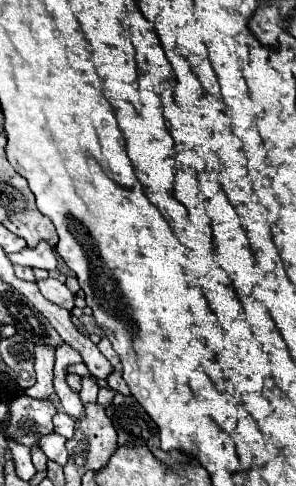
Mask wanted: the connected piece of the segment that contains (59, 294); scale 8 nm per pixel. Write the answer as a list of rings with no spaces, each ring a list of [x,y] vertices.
[[[45,278],[45,280],[39,280],[37,286],[39,286],[41,294],[43,294],[47,300],[51,300],[53,304],[63,306],[63,308],[67,308],[67,310],[73,310],[73,298],[75,298],[75,296],[67,290],[67,286],[65,286],[63,282],[59,282],[59,280],[55,280],[55,278]]]

